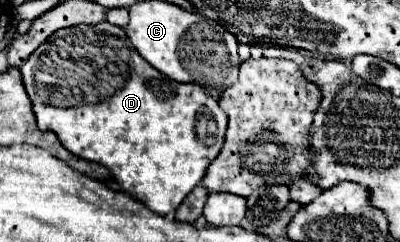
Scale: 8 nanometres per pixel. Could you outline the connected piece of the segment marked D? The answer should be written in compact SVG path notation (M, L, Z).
M101 22L101 24L95 24L95 26L71 26L71 28L63 28L63 30L55 32L51 38L45 40L43 46L39 46L29 56L29 60L21 66L21 74L23 74L23 82L25 82L25 88L27 88L27 94L31 96L31 102L33 102L33 112L37 116L37 126L41 130L55 132L57 138L61 140L61 144L69 152L73 152L75 156L105 166L113 174L115 182L125 192L129 192L137 200L143 200L147 204L147 208L151 208L153 212L157 212L161 216L165 216L169 212L175 212L175 208L183 202L183 198L191 192L191 188L195 188L203 180L209 164L219 156L221 146L225 142L227 114L219 108L217 100L213 96L209 96L205 92L205 88L199 86L199 84L181 84L181 82L175 82L175 80L163 76L147 60L141 58L141 54L135 50L135 46L131 44L129 36L125 34L125 30L119 28L119 26L113 26L109 22Z

